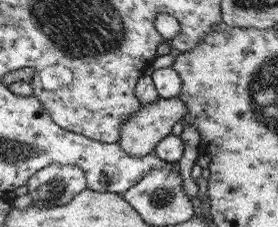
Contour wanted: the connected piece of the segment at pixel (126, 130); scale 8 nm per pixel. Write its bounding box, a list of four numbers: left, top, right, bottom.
[118,97,186,157]

